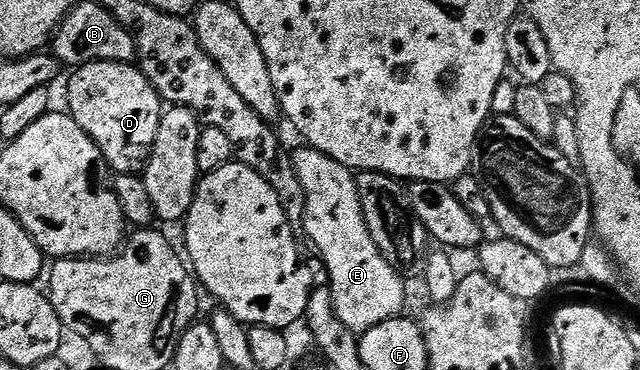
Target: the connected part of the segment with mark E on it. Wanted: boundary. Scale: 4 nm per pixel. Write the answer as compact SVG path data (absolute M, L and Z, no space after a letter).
M303 146L298 153L294 153L295 169L297 170L297 178L301 178L301 186L305 190L305 230L307 231L308 241L319 251L319 256L323 259L323 264L327 267L327 276L329 285L333 294L333 306L336 307L337 317L341 322L356 334L362 334L370 330L373 326L381 326L381 322L389 322L396 319L400 315L399 312L403 308L403 303L407 300L407 288L403 285L404 277L396 268L389 266L387 259L381 254L381 250L377 250L377 242L373 242L373 238L369 234L369 226L365 222L365 214L361 210L361 198L357 194L357 182L355 181L356 173L350 168L346 168L341 162L337 162L333 158L329 158L324 152L319 152L316 148Z

